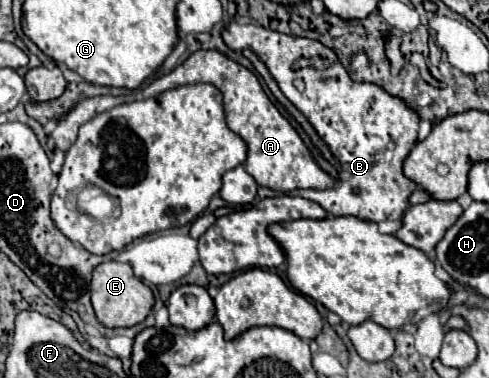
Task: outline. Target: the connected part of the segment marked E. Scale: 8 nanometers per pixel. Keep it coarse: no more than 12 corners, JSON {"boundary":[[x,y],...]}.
{"boundary":[[129,264],[93,270],[91,302],[105,328],[131,328],[153,292]]}

